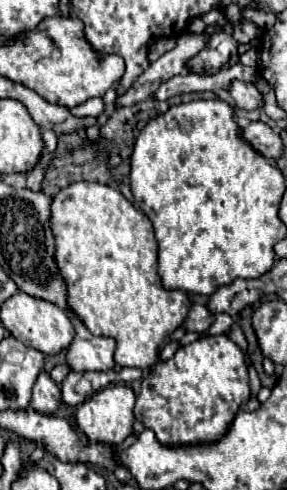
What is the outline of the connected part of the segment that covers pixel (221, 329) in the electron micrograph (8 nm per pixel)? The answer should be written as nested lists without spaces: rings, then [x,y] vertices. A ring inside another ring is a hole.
[[[221,313],[221,315],[215,315],[215,323],[205,331],[205,335],[221,335],[221,333],[227,333],[229,327],[233,323],[233,317]]]

